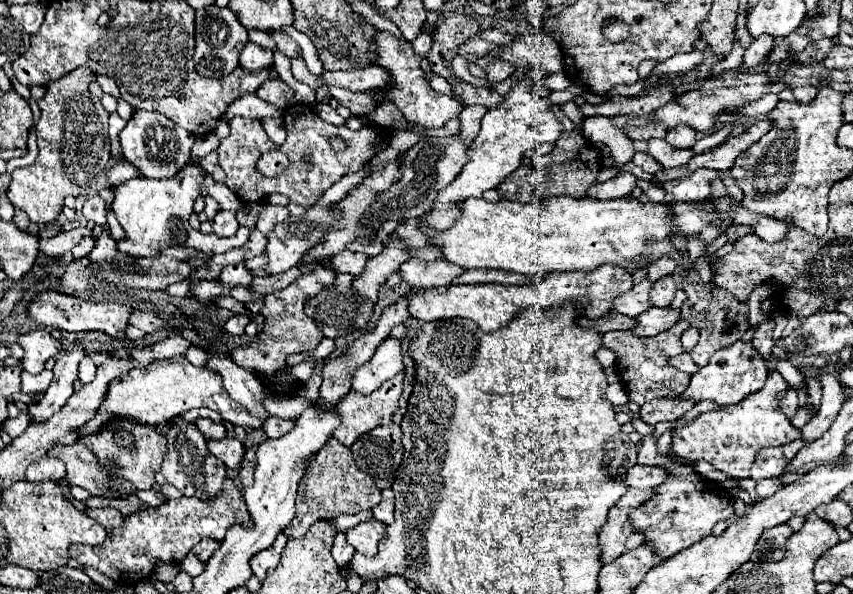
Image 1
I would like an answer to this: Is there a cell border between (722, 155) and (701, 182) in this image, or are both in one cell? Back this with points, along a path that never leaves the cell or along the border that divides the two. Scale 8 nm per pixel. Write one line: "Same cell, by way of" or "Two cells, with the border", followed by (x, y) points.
Two cells, with the border (661, 184), (671, 180), (686, 178), (687, 176), (690, 176), (693, 172), (696, 172), (700, 169), (713, 169), (714, 171), (720, 171), (722, 173)

